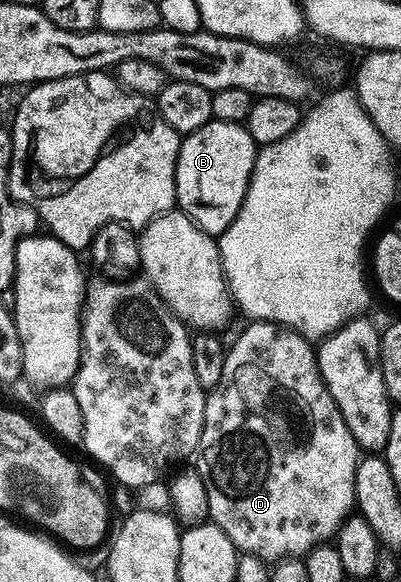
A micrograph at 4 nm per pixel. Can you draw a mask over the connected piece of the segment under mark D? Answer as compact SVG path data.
M252 321L239 334L235 343L230 343L224 356L220 382L208 393L205 404L205 420L199 441L197 459L203 467L201 473L207 489L207 512L225 532L235 545L235 549L244 554L256 554L264 560L276 560L287 555L306 555L309 550L319 543L334 539L339 533L339 525L356 509L355 477L357 464L361 457L361 447L355 443L353 432L345 424L329 388L319 371L317 350L308 339L289 326L277 322Z

